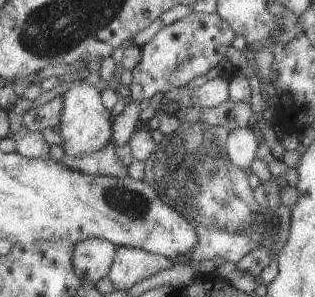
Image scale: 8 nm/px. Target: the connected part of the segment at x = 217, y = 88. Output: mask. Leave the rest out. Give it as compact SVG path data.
M218 76L196 87L176 88L164 95L163 101L174 101L179 107L201 105L211 108L231 99L231 80Z

